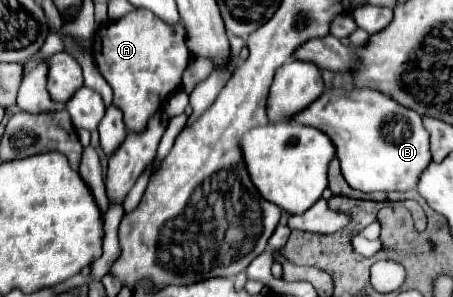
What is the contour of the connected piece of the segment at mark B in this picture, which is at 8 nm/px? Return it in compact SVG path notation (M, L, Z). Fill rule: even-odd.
M327 90L293 120L315 126L333 140L347 184L361 192L413 190L419 182L419 176L431 162L429 134L423 128L421 116L395 104L393 98L387 98L377 90ZM395 118L399 118L399 130L389 130L387 140L383 136L385 124L393 122Z

